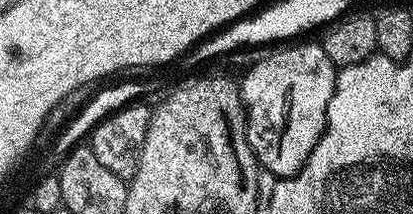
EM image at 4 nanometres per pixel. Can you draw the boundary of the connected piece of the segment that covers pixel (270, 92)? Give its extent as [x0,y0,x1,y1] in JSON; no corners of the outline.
[241,41,337,179]

